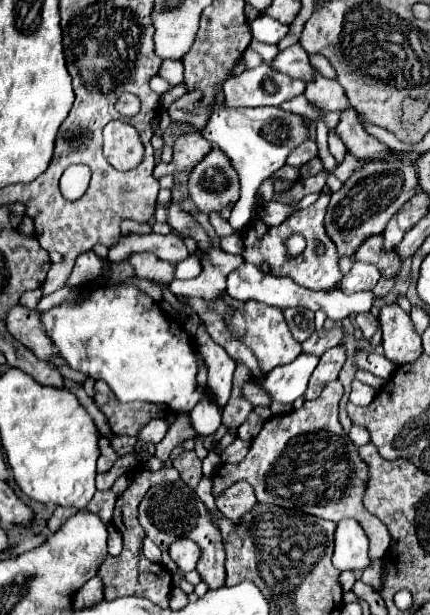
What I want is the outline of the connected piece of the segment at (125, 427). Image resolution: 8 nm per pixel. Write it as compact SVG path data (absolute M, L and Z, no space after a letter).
M95 381L95 405L111 423L117 435L139 435L139 431L151 421L161 417L167 407L153 403L119 403L111 389L103 381Z

